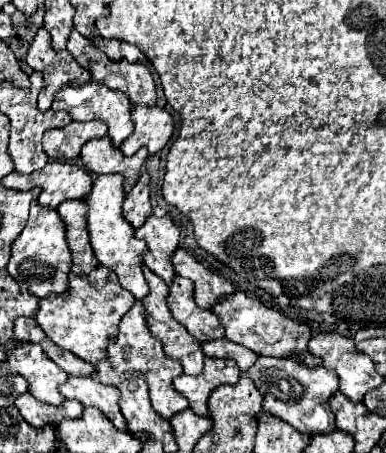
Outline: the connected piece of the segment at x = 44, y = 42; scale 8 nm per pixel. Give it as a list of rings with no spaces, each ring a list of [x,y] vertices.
[[[41,28],[31,42],[29,54],[27,54],[27,64],[43,74],[45,86],[39,94],[39,110],[49,110],[55,94],[65,86],[65,84],[81,84],[89,82],[91,74],[89,70],[81,68],[75,58],[65,50],[65,52],[55,52],[51,46],[51,36],[45,28]]]

